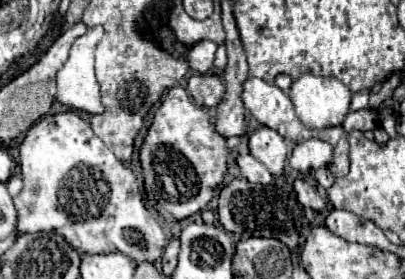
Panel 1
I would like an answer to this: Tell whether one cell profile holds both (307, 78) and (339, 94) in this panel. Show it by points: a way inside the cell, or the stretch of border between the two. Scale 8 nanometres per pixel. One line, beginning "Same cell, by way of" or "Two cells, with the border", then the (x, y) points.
Same cell, by way of (329, 92)

